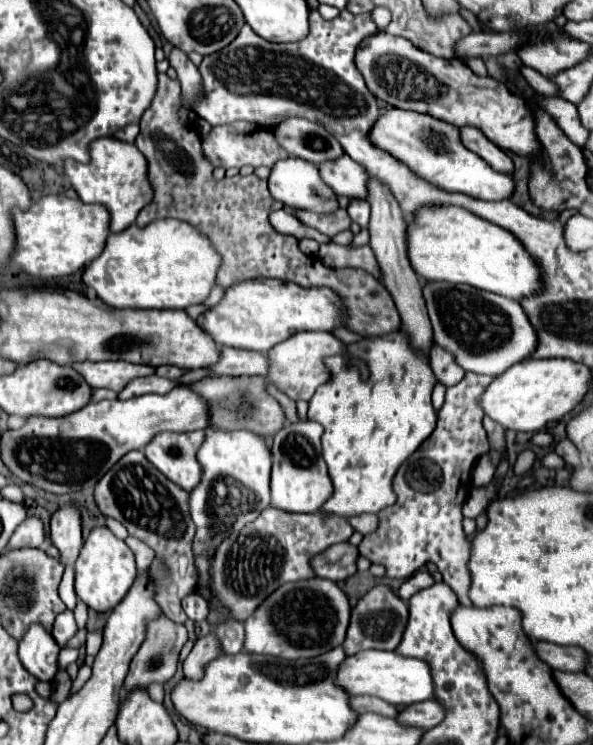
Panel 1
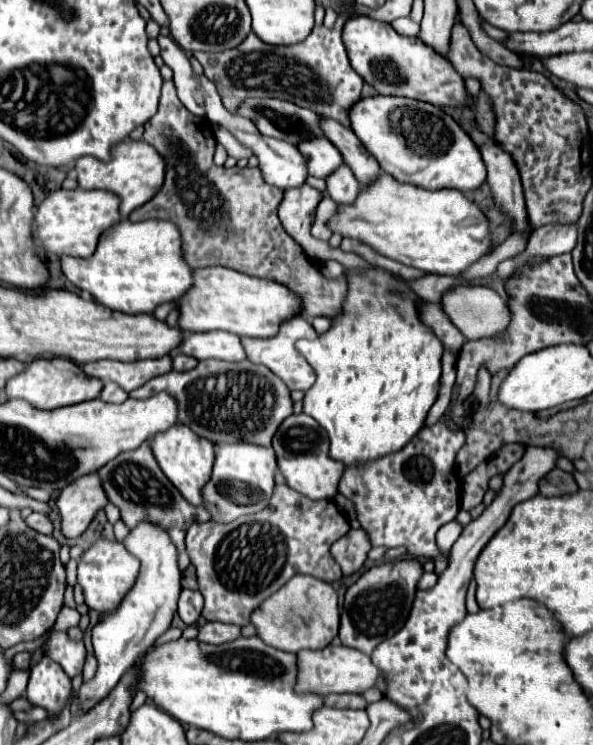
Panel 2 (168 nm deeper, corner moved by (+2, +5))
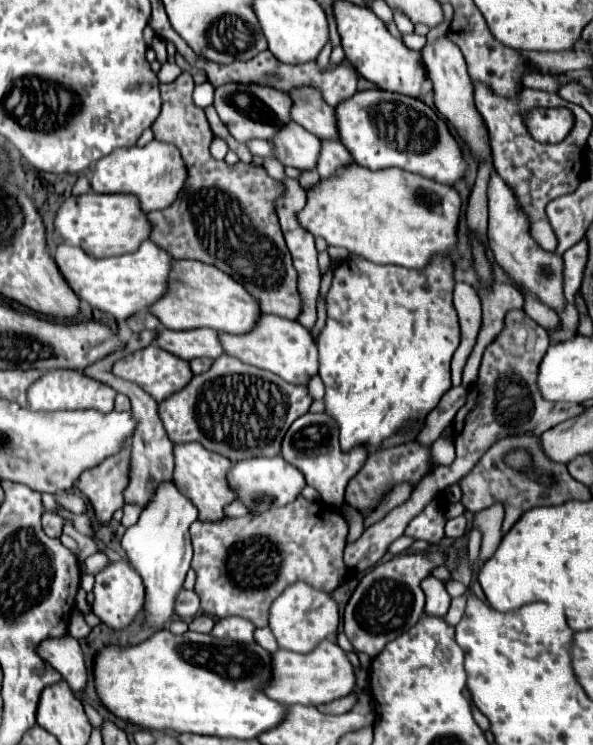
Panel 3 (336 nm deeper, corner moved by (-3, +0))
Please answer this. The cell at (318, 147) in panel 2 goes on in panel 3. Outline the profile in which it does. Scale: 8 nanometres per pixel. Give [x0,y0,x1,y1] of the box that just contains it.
[272,122,320,170]

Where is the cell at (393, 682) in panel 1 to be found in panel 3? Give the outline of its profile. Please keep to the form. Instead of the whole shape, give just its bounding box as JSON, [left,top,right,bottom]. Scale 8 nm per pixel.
[264,640,356,706]

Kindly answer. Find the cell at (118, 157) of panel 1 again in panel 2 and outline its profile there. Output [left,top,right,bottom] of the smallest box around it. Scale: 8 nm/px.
[75,139,165,217]

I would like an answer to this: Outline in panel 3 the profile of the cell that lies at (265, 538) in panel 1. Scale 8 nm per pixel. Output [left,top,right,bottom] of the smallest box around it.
[190,496,348,628]

